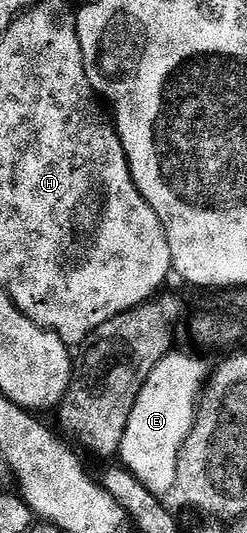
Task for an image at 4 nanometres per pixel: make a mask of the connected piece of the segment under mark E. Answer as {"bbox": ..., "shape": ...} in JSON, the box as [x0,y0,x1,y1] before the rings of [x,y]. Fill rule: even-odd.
{"bbox":[118,350,210,497],"shape":[[[173,350],[158,362],[158,366],[154,366],[154,370],[150,370],[150,378],[146,378],[146,386],[142,386],[138,402],[134,402],[118,460],[158,497],[167,497],[167,492],[177,487],[180,451],[190,438],[209,375],[210,366],[208,368],[202,357]]]}

